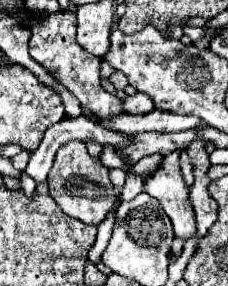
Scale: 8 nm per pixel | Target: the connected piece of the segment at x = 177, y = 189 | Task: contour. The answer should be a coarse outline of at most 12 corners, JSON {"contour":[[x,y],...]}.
{"contour":[[179,155],[147,179],[177,239],[197,235],[195,209],[179,167]]}

